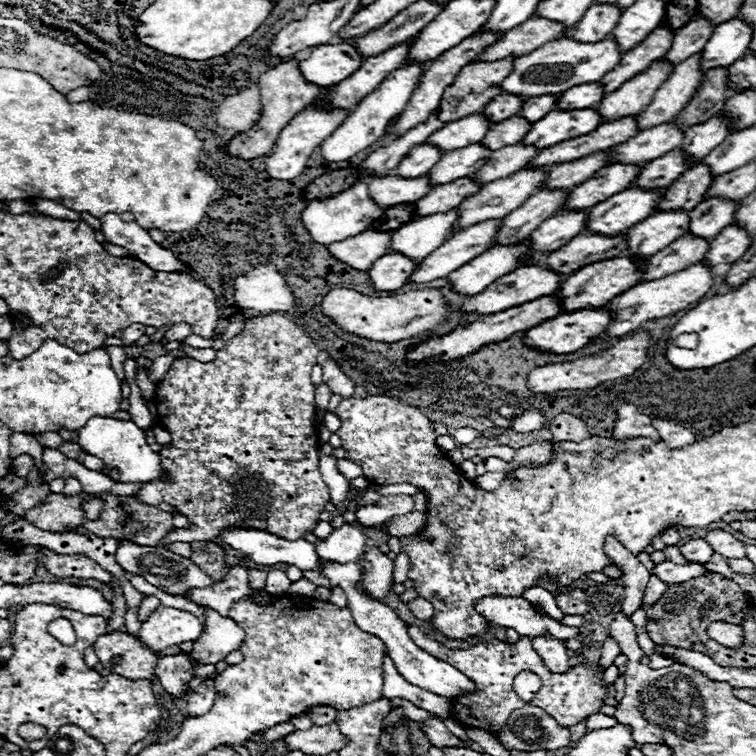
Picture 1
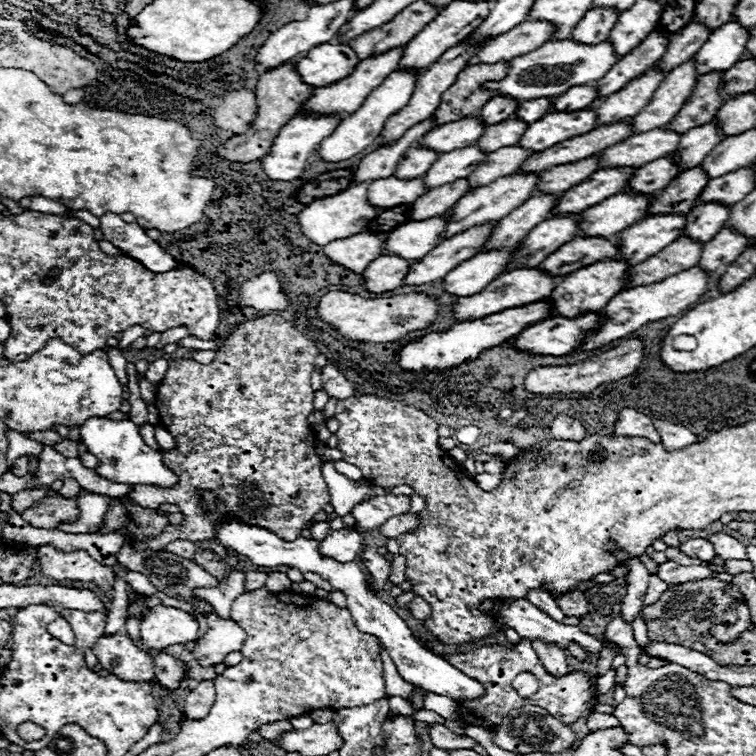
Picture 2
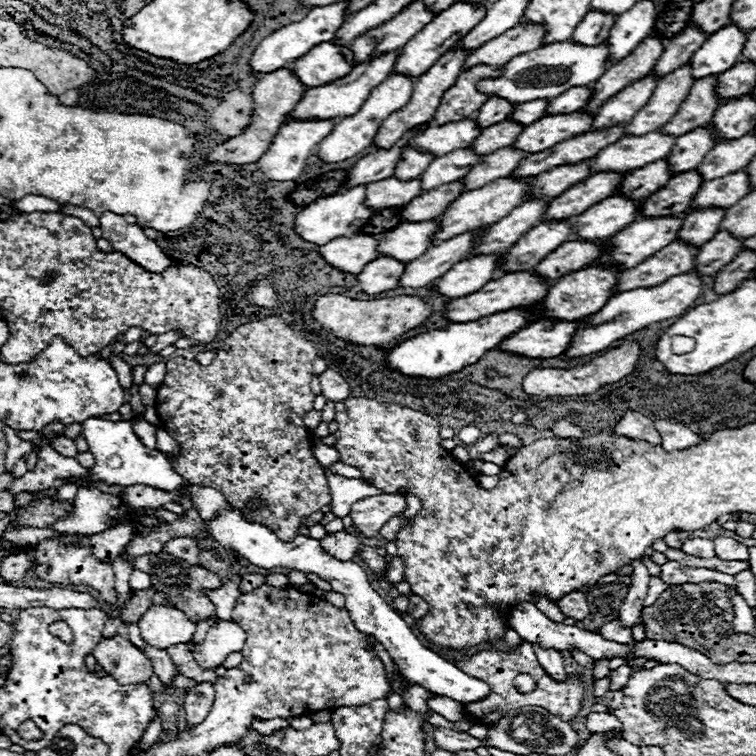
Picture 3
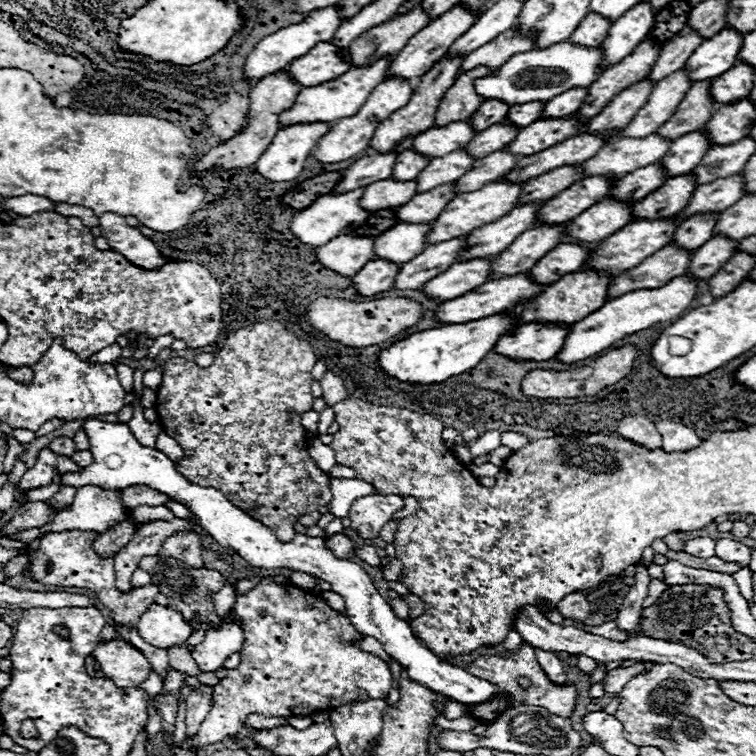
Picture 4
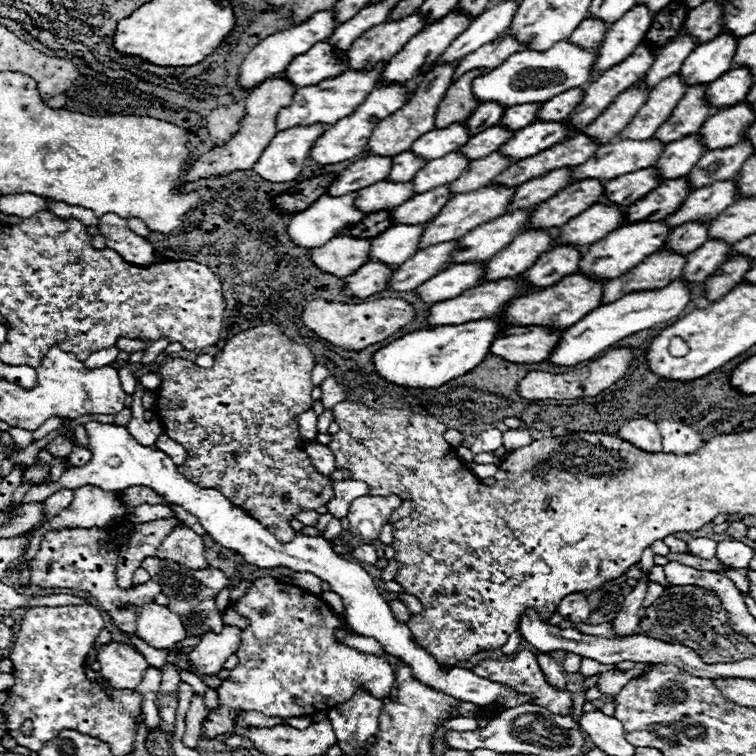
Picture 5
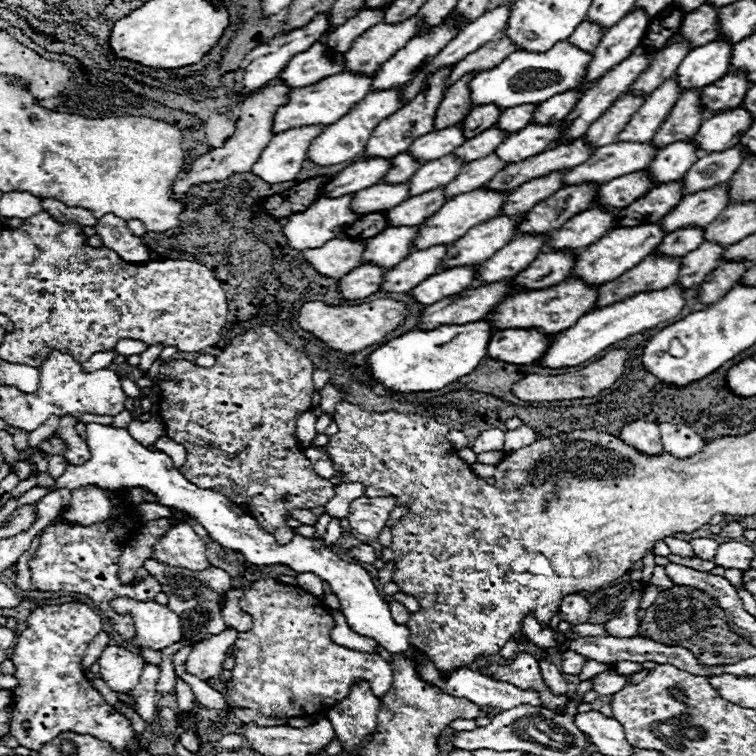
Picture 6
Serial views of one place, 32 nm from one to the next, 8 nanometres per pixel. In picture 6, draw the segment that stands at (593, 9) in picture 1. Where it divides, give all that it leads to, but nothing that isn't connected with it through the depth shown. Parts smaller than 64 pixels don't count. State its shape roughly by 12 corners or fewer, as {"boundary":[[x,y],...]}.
{"boundary":[[582,22],[566,42],[592,52],[604,30],[592,22]]}

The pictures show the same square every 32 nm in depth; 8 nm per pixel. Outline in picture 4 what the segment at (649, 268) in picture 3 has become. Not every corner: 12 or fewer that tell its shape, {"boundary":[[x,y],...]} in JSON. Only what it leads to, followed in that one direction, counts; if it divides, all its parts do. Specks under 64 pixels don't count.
{"boundary":[[658,250],[610,282],[606,300],[682,276],[690,254]]}

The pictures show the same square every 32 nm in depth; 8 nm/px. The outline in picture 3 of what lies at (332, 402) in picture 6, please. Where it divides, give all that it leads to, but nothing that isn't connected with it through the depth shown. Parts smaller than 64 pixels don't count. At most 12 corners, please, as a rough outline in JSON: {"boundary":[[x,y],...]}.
{"boundary":[[330,368],[320,376],[326,400],[350,396],[346,380]]}

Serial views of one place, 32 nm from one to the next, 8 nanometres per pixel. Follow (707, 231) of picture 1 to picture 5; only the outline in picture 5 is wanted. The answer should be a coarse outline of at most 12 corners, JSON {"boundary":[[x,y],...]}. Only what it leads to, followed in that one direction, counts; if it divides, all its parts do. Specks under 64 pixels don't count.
{"boundary":[[678,226],[662,250],[688,254],[700,248],[706,226]]}

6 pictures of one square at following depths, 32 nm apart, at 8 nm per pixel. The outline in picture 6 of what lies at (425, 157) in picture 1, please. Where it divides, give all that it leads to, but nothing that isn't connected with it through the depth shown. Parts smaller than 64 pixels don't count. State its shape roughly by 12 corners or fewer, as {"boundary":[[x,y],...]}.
{"boundary":[[410,154],[390,160],[390,170],[382,182],[404,184],[418,162]]}

